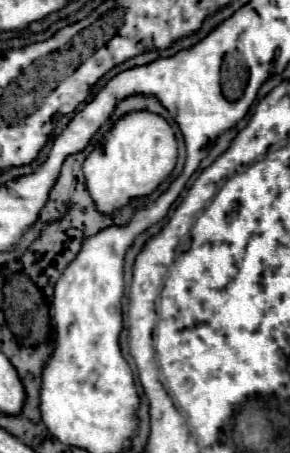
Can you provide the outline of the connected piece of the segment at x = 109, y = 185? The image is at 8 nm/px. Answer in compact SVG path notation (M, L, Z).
M132 111L120 117L104 135L100 147L94 147L84 159L82 171L88 191L102 213L124 207L132 197L152 193L174 169L178 145L170 123L150 111Z

